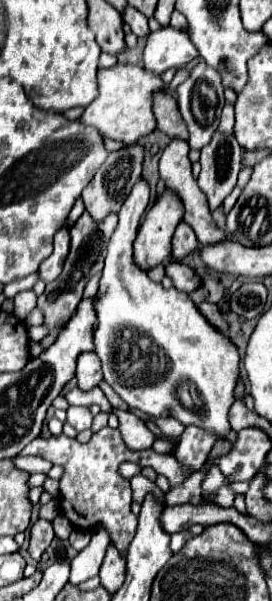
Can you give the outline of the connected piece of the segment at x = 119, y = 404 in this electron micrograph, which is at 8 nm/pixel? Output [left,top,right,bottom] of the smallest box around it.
[99,383,129,411]

